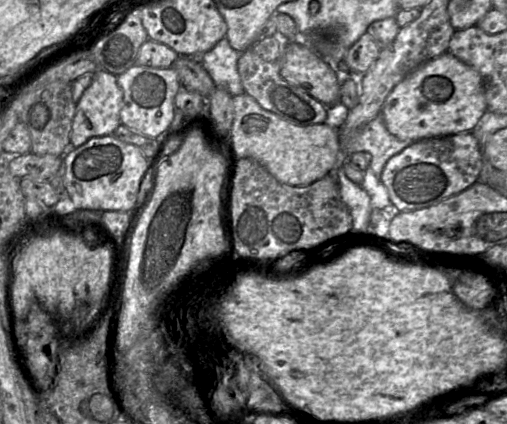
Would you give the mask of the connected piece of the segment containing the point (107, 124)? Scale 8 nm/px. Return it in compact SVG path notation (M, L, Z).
M104 69L93 73L91 84L85 89L76 104L75 116L72 121L70 143L77 148L92 137L112 135L120 122L120 111L123 106L123 91L117 84L117 76Z

